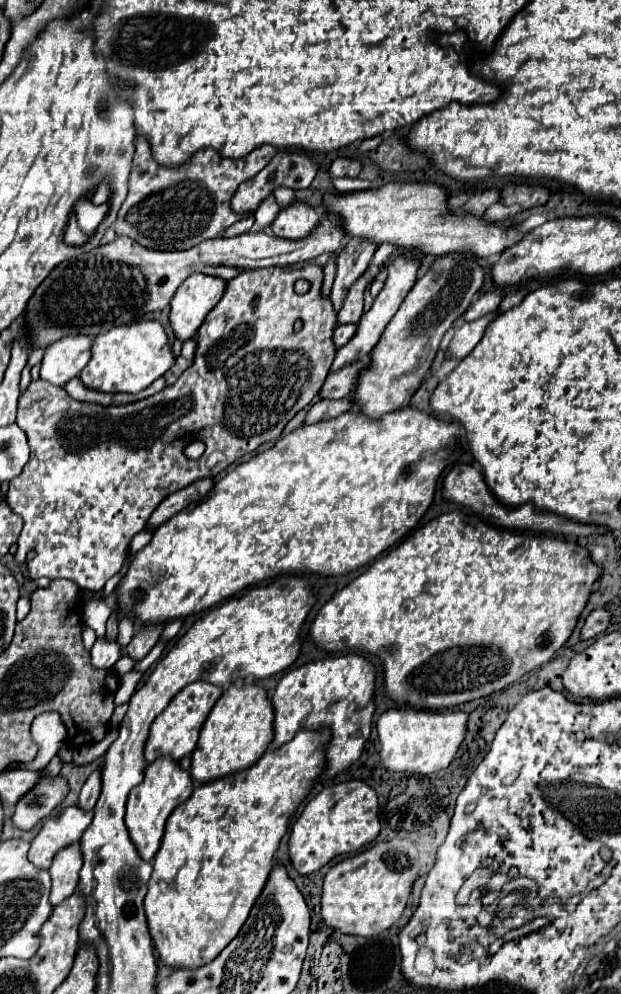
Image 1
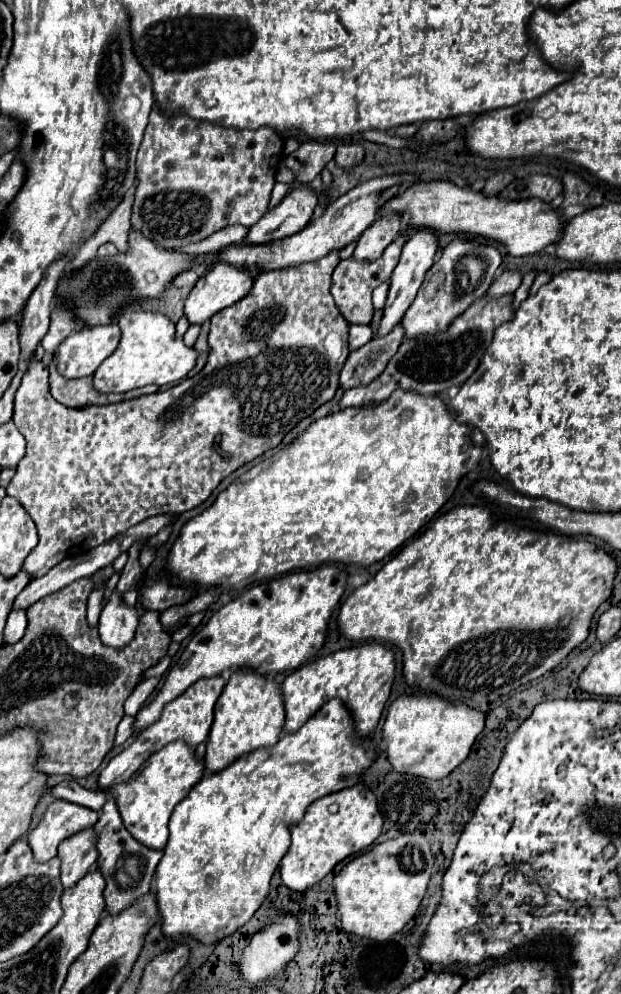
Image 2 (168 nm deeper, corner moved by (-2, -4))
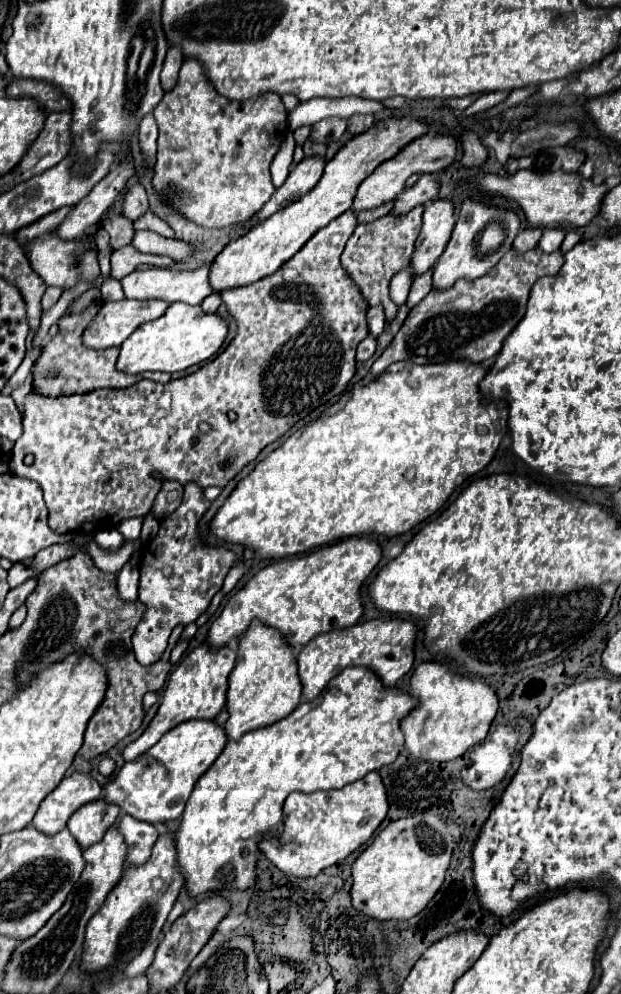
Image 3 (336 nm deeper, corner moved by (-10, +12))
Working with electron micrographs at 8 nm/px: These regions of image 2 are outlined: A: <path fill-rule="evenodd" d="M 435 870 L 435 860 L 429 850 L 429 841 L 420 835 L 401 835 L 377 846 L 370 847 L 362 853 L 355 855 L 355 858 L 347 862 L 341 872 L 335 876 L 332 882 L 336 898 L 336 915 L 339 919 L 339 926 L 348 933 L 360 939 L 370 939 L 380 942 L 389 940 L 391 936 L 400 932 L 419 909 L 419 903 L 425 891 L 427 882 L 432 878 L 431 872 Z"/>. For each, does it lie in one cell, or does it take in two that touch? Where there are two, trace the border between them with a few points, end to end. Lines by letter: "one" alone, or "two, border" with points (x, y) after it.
A: one

